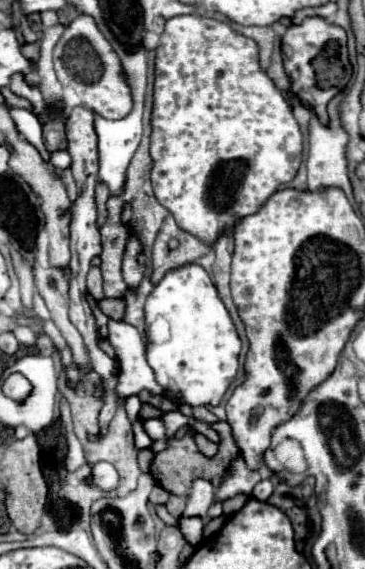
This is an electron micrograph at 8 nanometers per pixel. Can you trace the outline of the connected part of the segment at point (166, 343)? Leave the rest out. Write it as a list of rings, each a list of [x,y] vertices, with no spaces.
[[[187,263],[165,273],[165,277],[155,285],[145,303],[145,333],[147,333],[147,363],[151,365],[157,383],[165,389],[165,397],[175,403],[187,403],[191,407],[205,405],[217,407],[227,393],[229,385],[235,381],[239,371],[241,339],[237,335],[235,323],[221,301],[209,273],[197,265]]]

